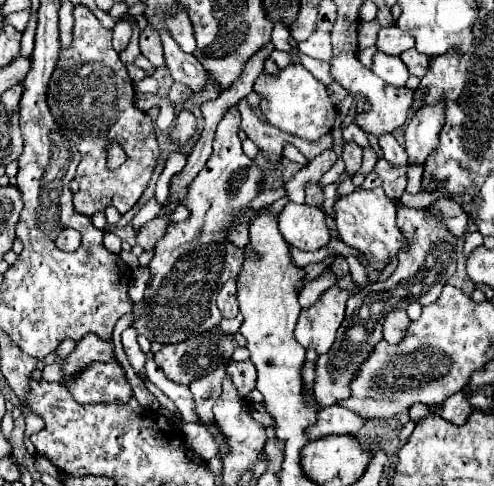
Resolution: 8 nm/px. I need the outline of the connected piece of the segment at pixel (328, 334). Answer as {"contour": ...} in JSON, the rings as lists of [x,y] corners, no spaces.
{"contour":[[[332,285],[328,291],[324,291],[314,305],[302,309],[294,331],[296,341],[304,349],[314,349],[318,355],[328,353],[336,331],[344,321],[346,301],[356,293],[360,293],[358,285],[350,289],[340,289]]]}

